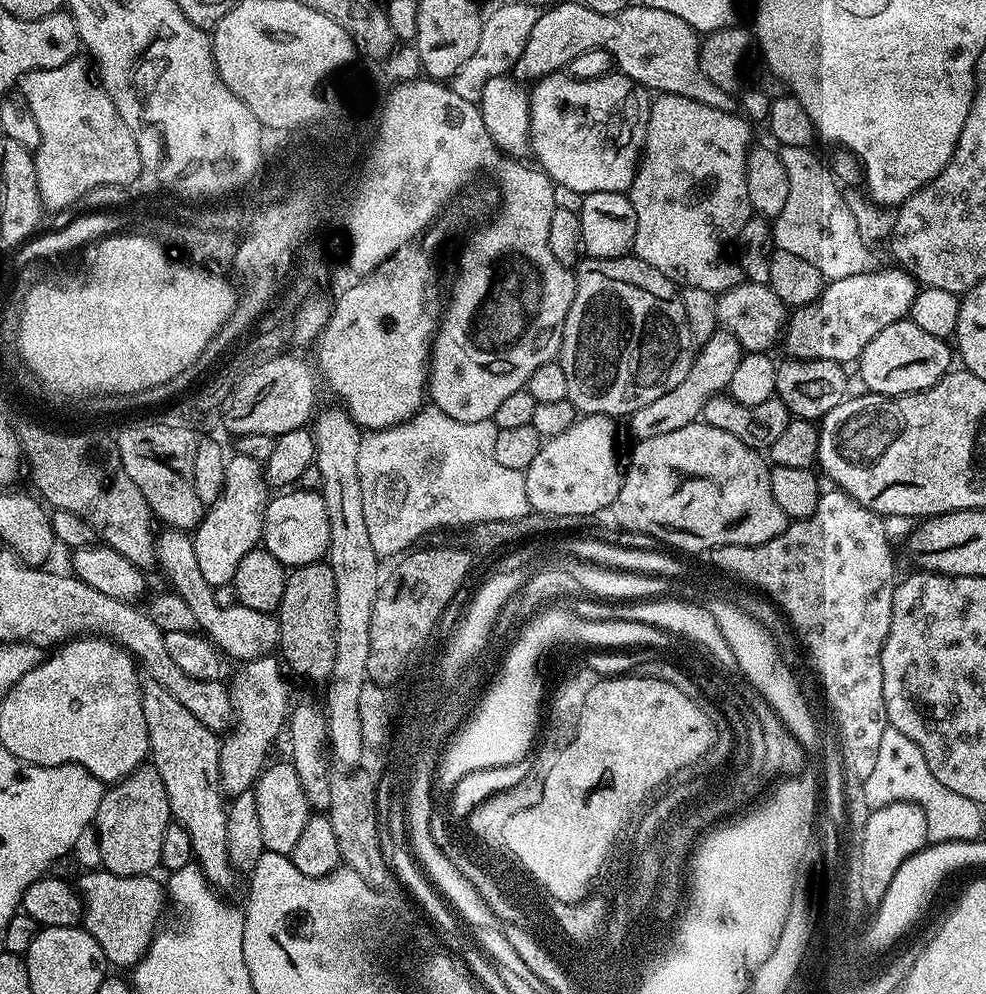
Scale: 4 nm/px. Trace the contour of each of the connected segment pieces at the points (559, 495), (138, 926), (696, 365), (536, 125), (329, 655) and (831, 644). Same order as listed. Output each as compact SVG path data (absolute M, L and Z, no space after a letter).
M581 415L575 424L566 430L566 434L558 434L554 438L544 440L538 450L538 458L530 462L524 472L525 492L523 499L528 502L532 512L544 512L548 516L578 516L587 518L595 512L611 509L614 498L618 498L618 490L622 479L622 464L616 461L616 448L612 439L616 436L616 428L611 416Z
M84 870L78 877L78 893L80 902L84 908L84 918L82 927L89 932L102 946L102 954L109 965L117 964L125 970L131 969L137 961L144 956L144 952L151 943L154 935L152 923L156 920L156 915L160 912L160 906L164 903L164 892L160 884L151 875L147 876L119 876L107 870Z
M717 330L710 334L695 349L692 357L692 365L686 373L686 378L670 390L670 394L662 394L655 402L649 402L642 406L642 410L634 410L630 417L633 437L636 440L654 438L658 434L670 434L670 430L682 430L682 426L695 424L704 415L706 402L710 402L712 396L719 396L730 386L730 378L734 378L734 370L742 355L740 343L732 334L723 330Z
M553 74L543 76L535 83L530 103L532 106L532 142L530 148L534 156L536 152L537 161L535 160L535 163L552 179L553 184L570 186L570 190L578 190L585 194L589 192L627 193L628 189L632 187L632 179L636 176L638 161L644 150L644 139L648 133L648 119L652 109L649 89L642 87L641 84L635 84L629 76L623 74L609 74L593 80L574 80L564 74Z
M327 562L303 564L302 567L288 572L286 590L282 594L282 602L278 609L278 619L280 622L278 652L283 663L308 680L327 681L334 670L336 645L334 570L330 570Z
M831 491L821 495L818 510L814 510L810 518L791 521L778 538L770 538L770 542L762 542L758 546L720 546L713 559L727 567L733 578L753 584L753 589L768 598L775 595L776 599L771 603L776 608L785 604L792 612L786 619L787 623L804 632L827 685L828 700L832 700L832 708L837 711L844 728L844 752L849 754L849 758L843 774L864 781L874 771L882 734L886 734L890 726L882 694L882 650L890 634L890 614L898 575L896 560L892 557L893 545L884 529L885 517L871 512L845 492Z

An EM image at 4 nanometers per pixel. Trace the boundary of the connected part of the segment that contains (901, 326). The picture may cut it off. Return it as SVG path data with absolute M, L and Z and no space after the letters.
M905 318L886 326L882 334L874 334L870 342L860 352L858 380L869 392L879 392L881 396L905 396L907 392L921 392L937 384L953 367L954 352L948 340L934 338L934 334L926 334L922 326L918 326L911 318Z

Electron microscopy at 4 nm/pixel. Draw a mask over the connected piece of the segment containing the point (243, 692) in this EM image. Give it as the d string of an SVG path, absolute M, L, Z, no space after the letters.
M275 655L245 660L237 668L240 669L233 674L232 681L226 684L234 723L220 745L220 786L229 797L249 791L255 785L269 763L268 751L276 735L285 731L290 715L288 684L284 681L285 669Z

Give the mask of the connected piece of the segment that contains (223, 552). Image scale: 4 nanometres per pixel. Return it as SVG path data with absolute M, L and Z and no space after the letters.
M235 454L229 455L222 494L213 504L207 505L204 517L196 525L192 536L194 554L198 558L198 570L202 570L202 578L206 578L206 582L213 588L231 584L238 570L238 562L242 562L242 558L246 558L246 554L250 554L250 550L254 550L261 543L264 535L264 511L268 508L269 499L270 485L265 479L265 469L261 461Z

